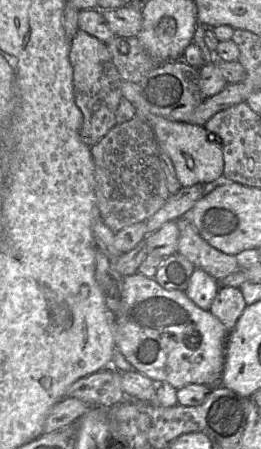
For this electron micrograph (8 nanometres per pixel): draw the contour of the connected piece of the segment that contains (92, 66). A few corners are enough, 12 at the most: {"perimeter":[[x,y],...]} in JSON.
{"perimeter":[[71,41],[79,134],[89,147],[115,127],[121,78],[107,45]]}

